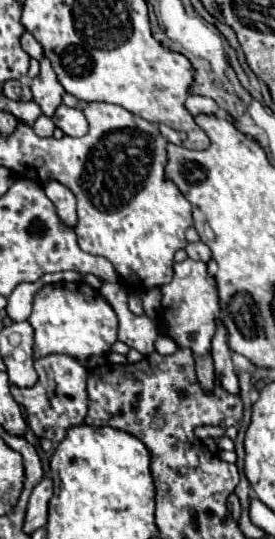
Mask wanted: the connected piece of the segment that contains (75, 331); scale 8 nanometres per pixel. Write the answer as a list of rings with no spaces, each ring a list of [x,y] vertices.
[[[57,282],[43,286],[33,300],[33,312],[29,324],[35,330],[33,356],[47,354],[67,354],[73,358],[85,358],[85,354],[107,354],[117,342],[117,314],[103,300],[103,296],[91,288],[85,292],[81,284],[69,286],[67,282]]]

